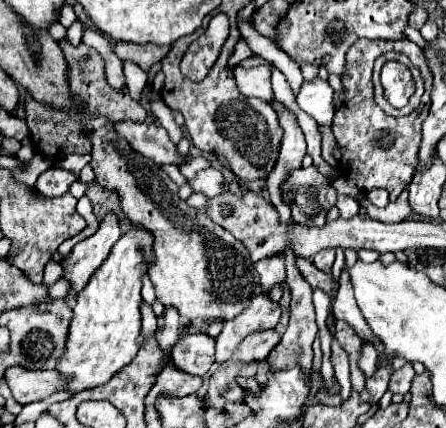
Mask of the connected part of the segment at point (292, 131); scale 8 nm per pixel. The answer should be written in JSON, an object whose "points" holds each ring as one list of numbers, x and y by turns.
{"points":[[293,112,279,114,279,122,281,122,281,128,285,130,285,134,283,134,277,164,275,164,273,172,269,174,267,186,269,186,269,194,271,194,269,202,277,208,281,224,291,228,295,224,295,220,291,218,289,204,283,202,283,184,287,182,291,172,301,168,301,162,303,162,303,156,305,156,305,138,303,138,303,132,301,132]]}

